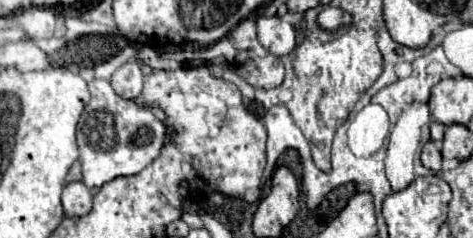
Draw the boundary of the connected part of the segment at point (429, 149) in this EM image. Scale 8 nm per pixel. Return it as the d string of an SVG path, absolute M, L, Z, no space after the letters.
M427 141L423 145L423 153L421 153L421 163L431 169L431 171L439 171L441 169L441 153L435 149L435 145L431 141Z

